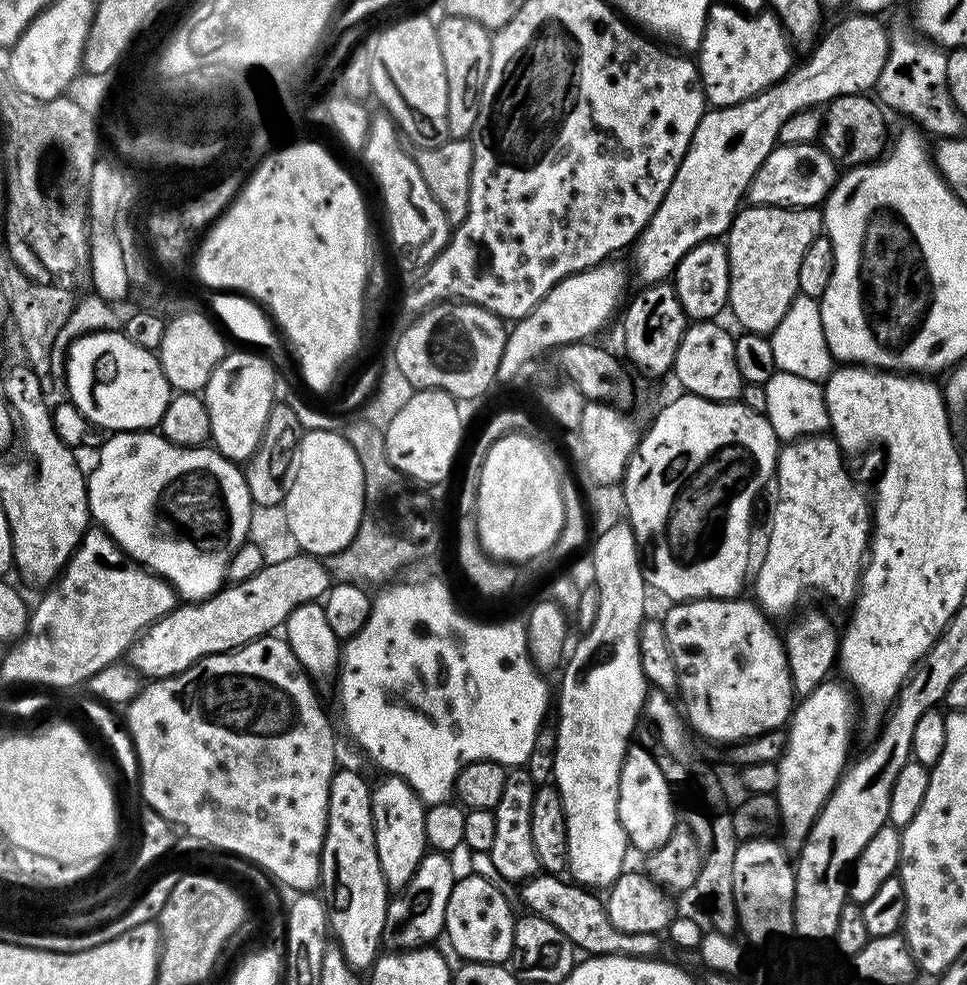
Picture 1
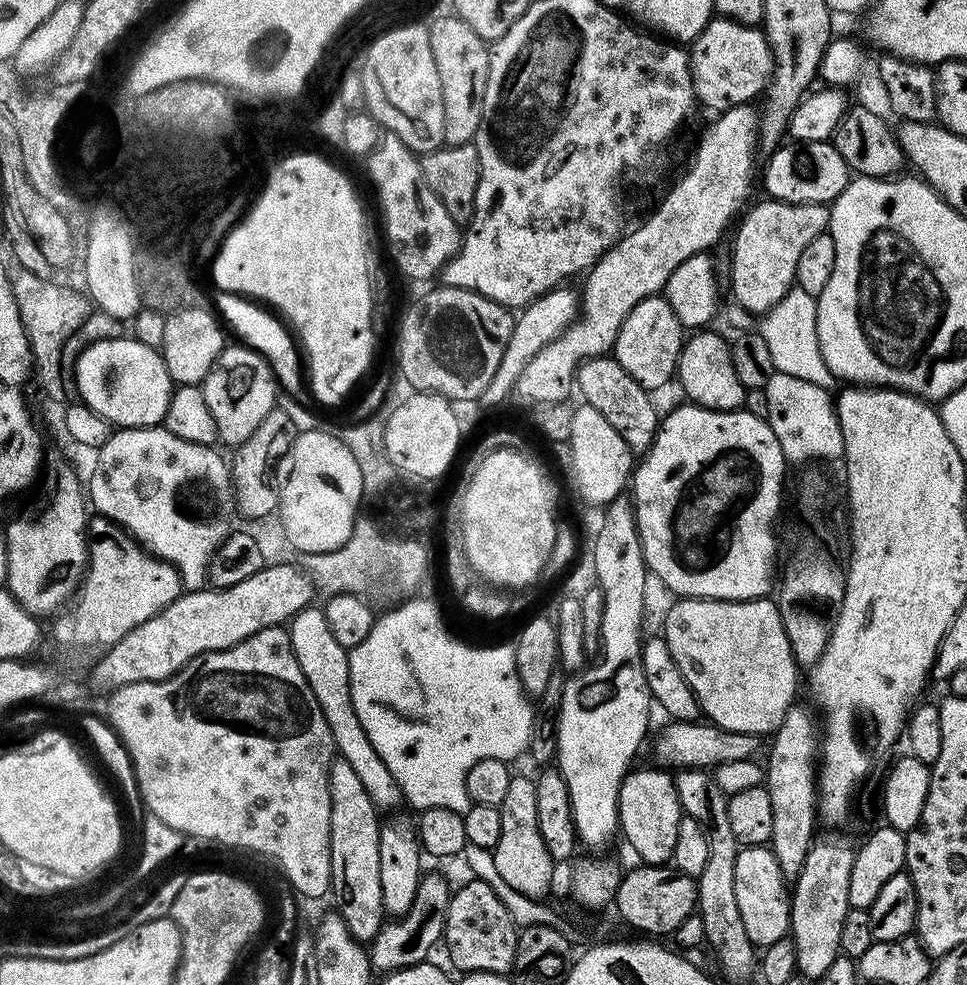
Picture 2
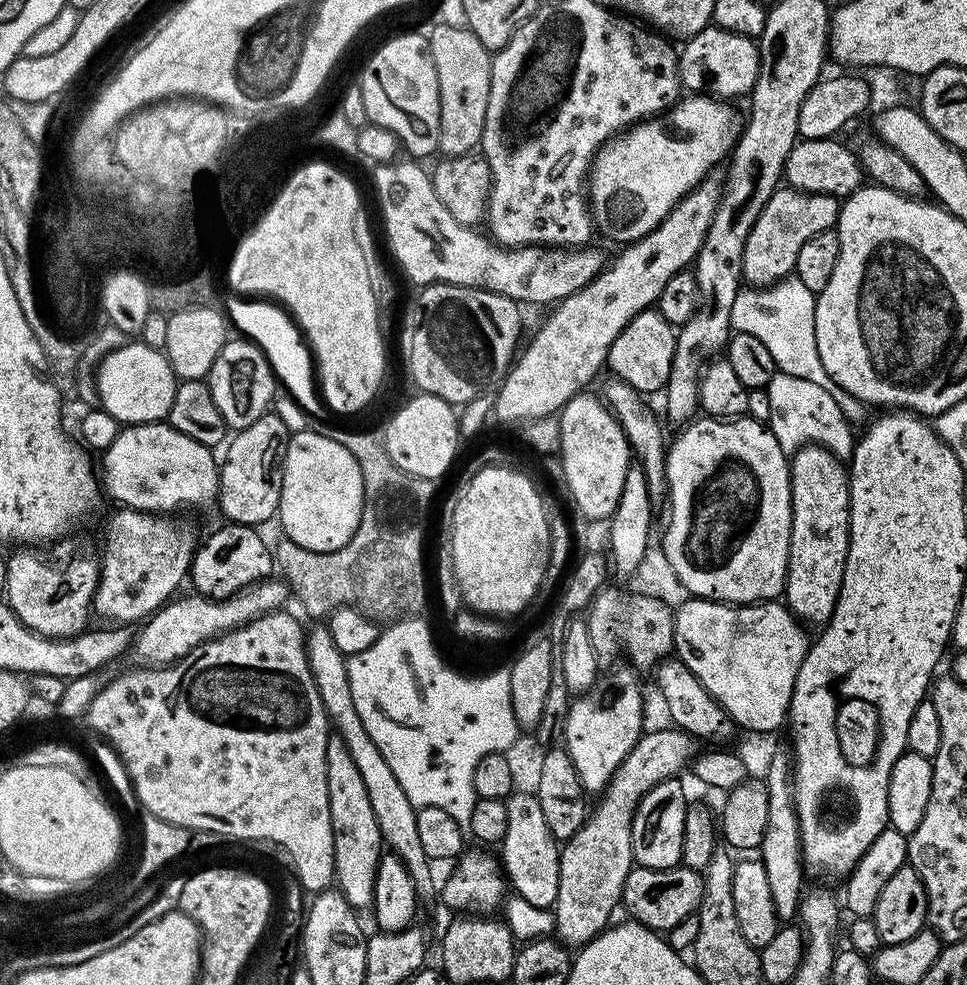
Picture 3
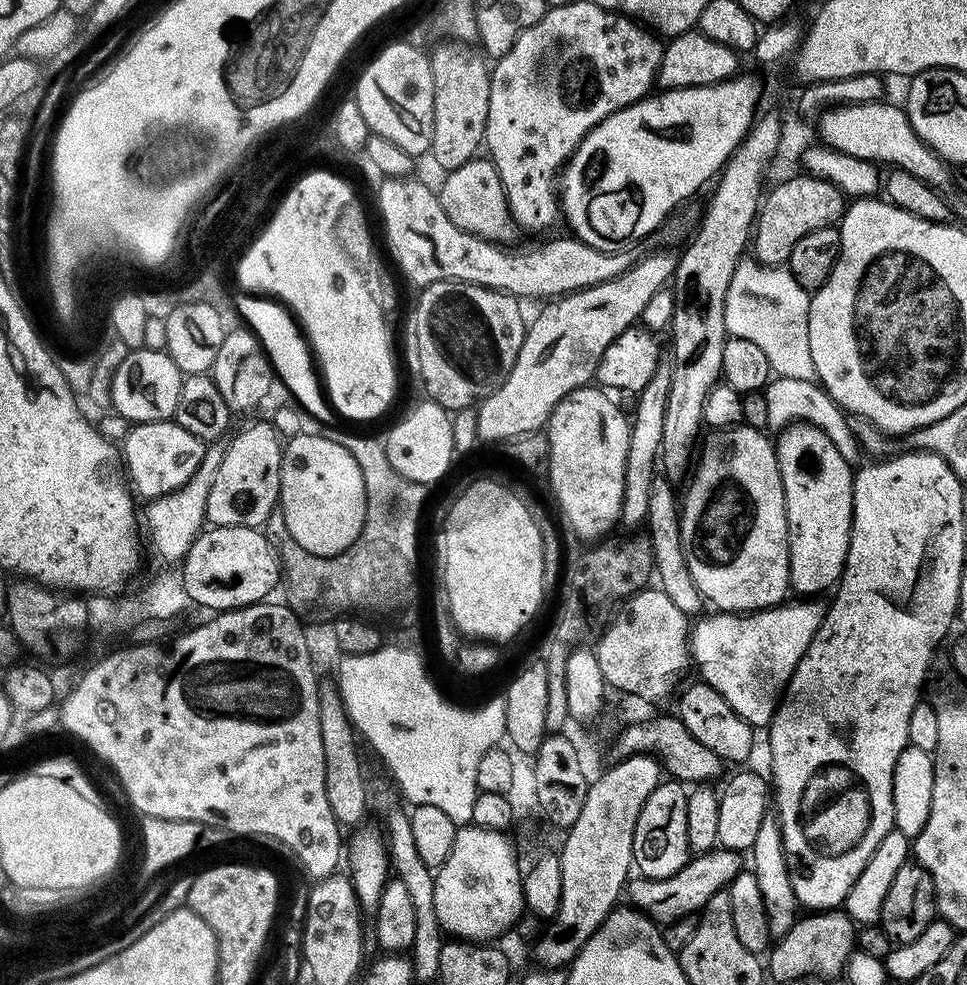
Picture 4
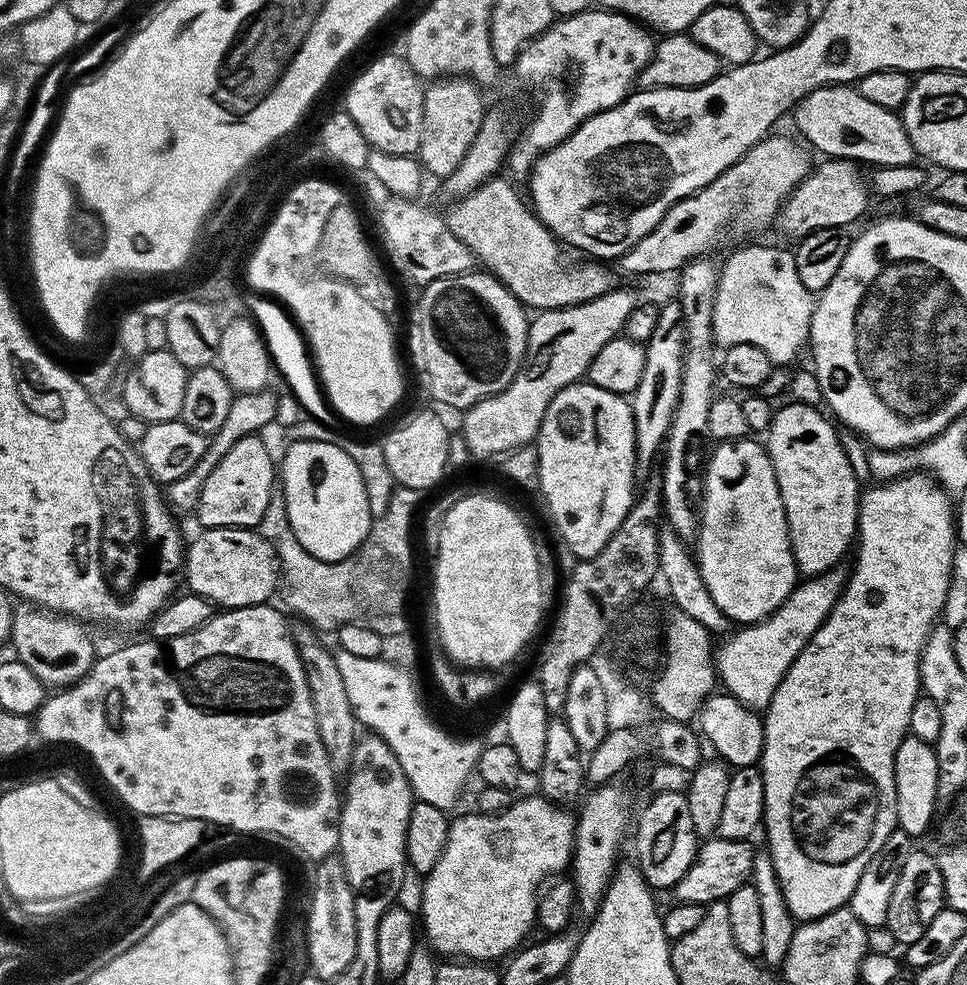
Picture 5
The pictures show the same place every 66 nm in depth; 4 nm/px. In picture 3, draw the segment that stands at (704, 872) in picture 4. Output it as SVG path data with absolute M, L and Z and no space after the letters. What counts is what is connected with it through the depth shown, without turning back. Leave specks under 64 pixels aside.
M677 866L674 868L641 868L633 867L632 872L626 878L624 887L623 911L628 911L633 921L637 924L645 924L654 932L668 934L671 928L676 928L688 915L695 913L700 907L700 899L704 893L703 875L695 868Z

